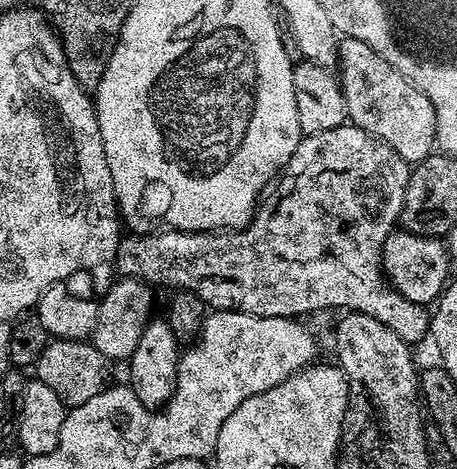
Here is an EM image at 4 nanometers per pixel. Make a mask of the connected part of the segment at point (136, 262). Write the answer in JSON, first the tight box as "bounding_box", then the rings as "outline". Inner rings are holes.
{"bounding_box":[115,123,432,347],"outline":[[[345,123],[333,131],[322,131],[321,133],[309,133],[299,143],[294,155],[289,159],[279,174],[274,188],[267,194],[264,200],[259,202],[258,208],[252,215],[252,220],[247,225],[235,231],[205,231],[202,233],[187,233],[181,229],[164,229],[150,233],[137,233],[135,235],[123,236],[120,240],[119,251],[116,252],[115,268],[121,276],[139,277],[141,281],[147,281],[153,287],[159,285],[176,285],[177,290],[185,293],[196,293],[204,300],[205,306],[213,310],[233,308],[241,313],[252,313],[255,317],[291,317],[293,319],[303,318],[303,313],[316,313],[319,309],[340,309],[339,311],[355,311],[365,313],[378,323],[390,327],[398,339],[402,339],[409,347],[416,347],[423,337],[429,336],[432,328],[432,319],[429,310],[423,305],[408,301],[392,288],[386,280],[383,268],[380,263],[378,247],[386,243],[386,239],[397,228],[400,220],[400,212],[404,206],[404,189],[408,185],[408,174],[410,172],[409,162],[403,161],[386,144],[374,135],[359,129],[357,125]],[[336,137],[336,157],[332,154],[332,139]]]}

